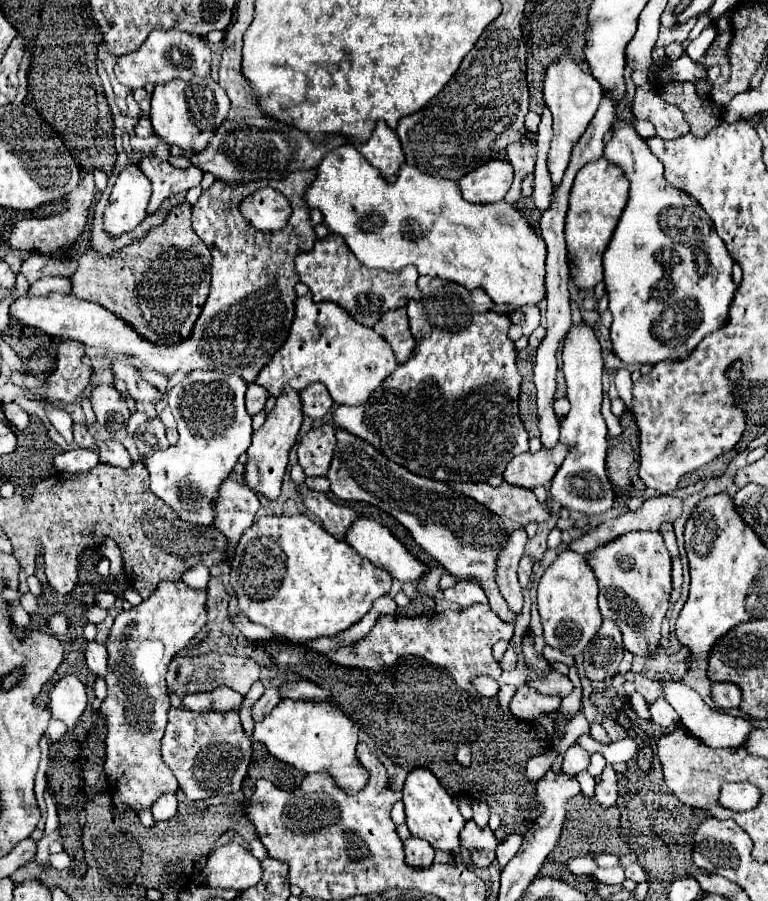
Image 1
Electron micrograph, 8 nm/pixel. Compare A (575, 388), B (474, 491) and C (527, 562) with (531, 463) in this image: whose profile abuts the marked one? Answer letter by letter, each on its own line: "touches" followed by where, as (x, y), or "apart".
A: touches (563, 461)
B: touches (517, 485)
C: apart

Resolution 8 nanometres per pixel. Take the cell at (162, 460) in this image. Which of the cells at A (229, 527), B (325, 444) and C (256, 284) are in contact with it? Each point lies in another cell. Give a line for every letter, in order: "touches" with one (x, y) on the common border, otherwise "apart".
A: touches (218, 499)
B: apart
C: touches (223, 373)

